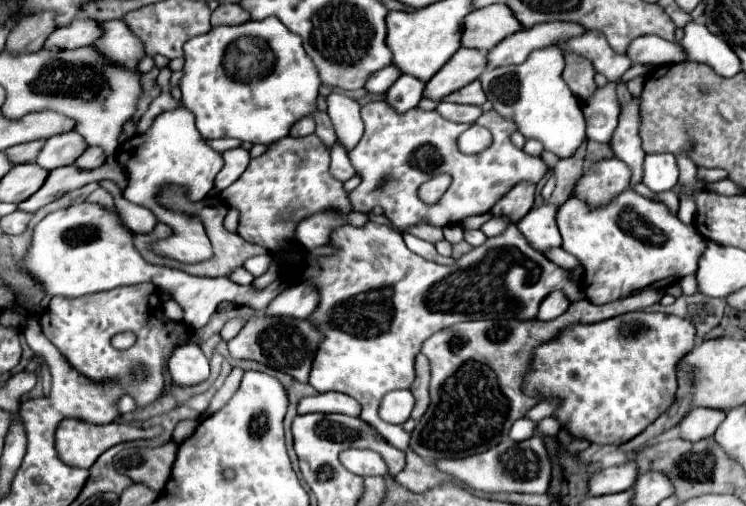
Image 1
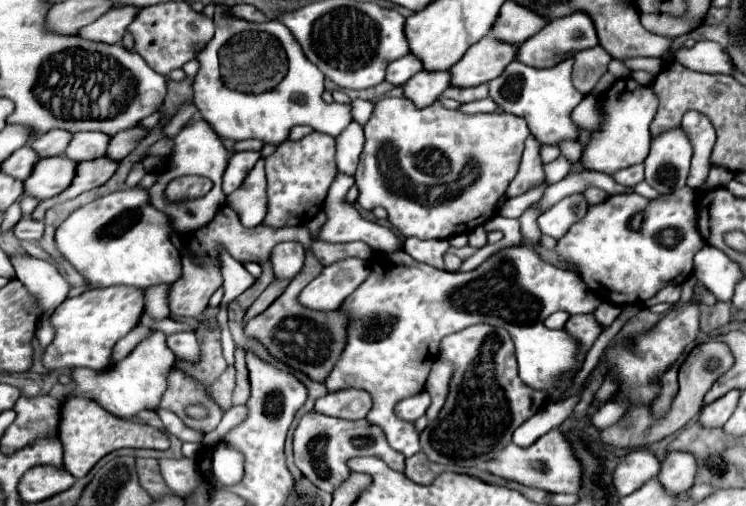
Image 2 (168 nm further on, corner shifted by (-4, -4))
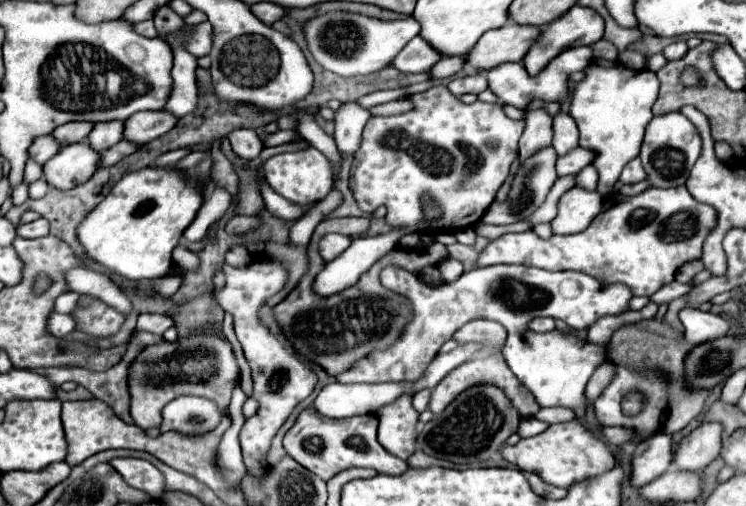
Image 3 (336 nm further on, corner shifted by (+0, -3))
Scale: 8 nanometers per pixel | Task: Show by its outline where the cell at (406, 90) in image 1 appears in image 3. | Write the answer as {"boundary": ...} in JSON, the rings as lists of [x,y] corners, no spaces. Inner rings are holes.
{"boundary":[[[442,57],[428,73],[430,79],[448,79],[464,69],[464,57]]]}

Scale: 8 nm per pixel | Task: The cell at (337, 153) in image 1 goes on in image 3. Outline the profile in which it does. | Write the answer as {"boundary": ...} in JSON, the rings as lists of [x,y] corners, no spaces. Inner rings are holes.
{"boundary":[[[344,103],[336,111],[334,139],[336,139],[340,153],[354,155],[360,149],[362,131],[364,131],[364,125],[368,119],[370,119],[370,111],[358,107],[356,103]]]}

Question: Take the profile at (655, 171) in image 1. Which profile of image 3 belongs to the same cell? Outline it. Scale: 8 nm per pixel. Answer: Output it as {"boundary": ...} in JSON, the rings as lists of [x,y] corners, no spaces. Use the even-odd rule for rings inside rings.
{"boundary":[[[668,113],[662,117],[654,117],[646,127],[646,135],[644,135],[642,151],[640,151],[642,167],[648,175],[650,185],[660,187],[660,189],[684,185],[692,165],[696,163],[700,155],[700,149],[702,149],[700,141],[702,139],[698,131],[692,127],[692,123],[682,113]]]}

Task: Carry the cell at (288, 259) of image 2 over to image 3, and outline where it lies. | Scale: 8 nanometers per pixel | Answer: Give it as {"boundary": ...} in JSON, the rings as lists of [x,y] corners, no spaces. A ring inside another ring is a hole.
{"boundary":[[[332,189],[322,201],[318,201],[310,211],[306,211],[300,219],[294,221],[294,225],[290,227],[288,243],[294,245],[294,247],[304,247],[304,245],[308,245],[314,227],[316,227],[326,215],[330,215],[336,207],[340,207],[342,201],[344,201],[344,199],[342,199],[342,193],[336,191],[336,189]]]}

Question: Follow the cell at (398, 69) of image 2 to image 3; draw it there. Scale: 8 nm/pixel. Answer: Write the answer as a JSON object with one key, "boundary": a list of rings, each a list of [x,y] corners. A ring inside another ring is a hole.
{"boundary":[[[414,37],[392,61],[392,65],[400,73],[426,73],[430,67],[418,67],[418,65],[434,65],[438,63],[438,53],[420,37]]]}

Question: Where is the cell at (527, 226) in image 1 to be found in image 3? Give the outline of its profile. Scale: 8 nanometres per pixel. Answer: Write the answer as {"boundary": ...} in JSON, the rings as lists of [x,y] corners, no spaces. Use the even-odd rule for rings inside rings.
{"boundary":[[[574,187],[558,201],[558,215],[550,221],[554,235],[570,235],[584,231],[602,209],[602,195],[598,191],[584,191]]]}

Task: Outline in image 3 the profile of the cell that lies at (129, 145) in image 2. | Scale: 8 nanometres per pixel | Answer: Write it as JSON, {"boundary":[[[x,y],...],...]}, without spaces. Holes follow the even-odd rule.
{"boundary":[[[144,111],[134,113],[124,123],[124,139],[134,145],[146,145],[152,139],[170,131],[176,123],[176,117],[166,111]]]}

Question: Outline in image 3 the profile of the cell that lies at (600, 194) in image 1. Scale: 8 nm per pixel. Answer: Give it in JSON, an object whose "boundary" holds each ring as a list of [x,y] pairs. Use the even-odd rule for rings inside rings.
{"boundary":[[[636,157],[636,159],[632,159],[632,161],[624,167],[624,171],[622,171],[622,175],[620,175],[620,183],[638,183],[638,181],[642,181],[642,179],[646,179],[646,173],[642,171],[642,163],[640,163],[640,159]]]}

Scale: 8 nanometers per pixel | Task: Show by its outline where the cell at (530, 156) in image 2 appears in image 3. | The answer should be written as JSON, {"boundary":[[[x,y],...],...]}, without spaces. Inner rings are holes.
{"boundary":[[[542,109],[528,111],[526,129],[520,139],[520,163],[524,163],[540,149],[548,147],[550,141],[552,141],[552,117]]]}

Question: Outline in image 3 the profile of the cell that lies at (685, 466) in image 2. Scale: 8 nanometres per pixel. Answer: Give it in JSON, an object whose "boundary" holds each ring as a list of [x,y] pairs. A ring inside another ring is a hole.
{"boundary":[[[704,423],[690,435],[682,437],[674,453],[674,467],[690,473],[702,471],[712,459],[718,457],[720,435],[722,427],[718,427],[718,423]]]}

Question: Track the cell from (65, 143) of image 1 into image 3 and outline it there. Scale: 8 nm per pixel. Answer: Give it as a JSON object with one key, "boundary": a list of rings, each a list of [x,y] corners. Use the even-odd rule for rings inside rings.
{"boundary":[[[96,123],[86,141],[94,151],[102,153],[108,147],[116,145],[118,141],[122,141],[122,131],[124,123]]]}

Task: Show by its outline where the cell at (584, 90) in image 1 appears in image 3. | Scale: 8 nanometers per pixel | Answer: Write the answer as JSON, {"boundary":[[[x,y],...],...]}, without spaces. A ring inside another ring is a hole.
{"boundary":[[[600,39],[600,41],[596,41],[592,45],[592,49],[594,49],[594,59],[608,59],[608,61],[618,59],[618,51],[616,51],[616,47],[610,41]]]}

